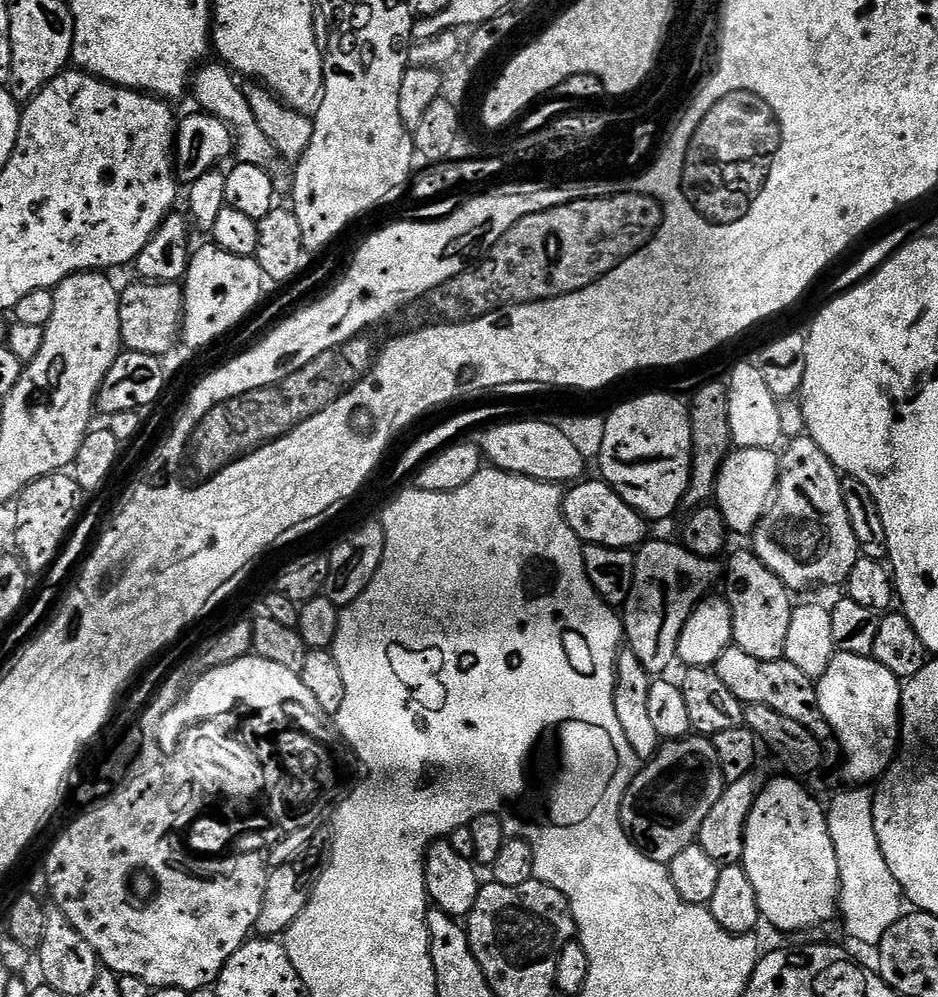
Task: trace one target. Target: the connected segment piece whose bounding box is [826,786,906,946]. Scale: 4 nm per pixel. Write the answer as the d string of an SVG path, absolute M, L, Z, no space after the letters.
M852 786L849 792L840 792L826 808L830 842L834 842L834 850L838 854L838 874L840 875L840 907L839 919L844 919L844 928L856 940L864 944L879 946L882 934L898 922L898 918L906 911L904 893L900 891L894 874L890 874L890 866L886 866L886 858L882 858L882 850L878 846L878 834L874 834L874 792L868 786Z

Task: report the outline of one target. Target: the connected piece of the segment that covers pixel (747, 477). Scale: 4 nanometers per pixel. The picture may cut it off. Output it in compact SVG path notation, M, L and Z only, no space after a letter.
M736 448L724 459L714 493L715 507L720 509L729 533L736 532L744 538L751 537L760 525L768 506L776 495L776 484L780 481L780 456L773 450L750 450Z

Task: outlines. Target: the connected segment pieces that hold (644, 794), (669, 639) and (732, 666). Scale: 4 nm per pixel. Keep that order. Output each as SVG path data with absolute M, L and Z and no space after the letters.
M689 734L683 740L661 743L649 760L652 761L645 768L643 765L637 771L636 777L632 779L622 798L620 824L637 848L641 848L654 862L667 866L681 850L686 850L686 846L697 843L702 822L706 814L710 814L714 802L722 798L726 781L720 764L716 761L716 751L711 739L699 734Z
M649 538L640 545L636 552L634 586L630 590L630 598L622 606L622 623L627 651L638 658L642 670L648 672L649 677L663 677L667 673L664 671L677 663L678 638L696 605L709 595L708 587L716 580L716 563L715 559L707 556L694 555L680 542L671 544L668 540Z
M737 646L726 649L721 656L716 659L714 671L718 682L722 682L722 686L726 686L726 690L730 690L730 694L734 694L734 698L738 698L740 703L747 706L750 704L765 704L770 706L770 710L778 710L778 714L786 714L790 718L803 721L804 716L808 716L811 712L817 711L816 706L816 686L813 677L802 674L802 670L798 670L798 666L794 666L794 662L783 658L776 661L759 661L758 658L751 657L750 654L744 653Z

